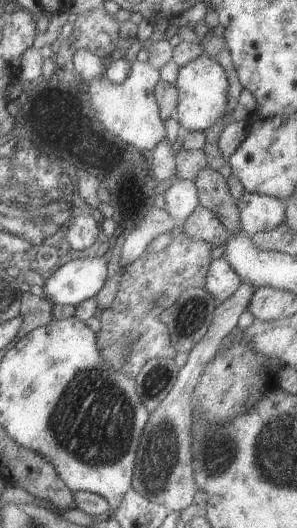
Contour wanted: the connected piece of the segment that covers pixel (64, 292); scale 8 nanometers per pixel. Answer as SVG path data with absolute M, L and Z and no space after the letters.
M109 257L79 258L62 265L45 280L41 291L52 305L78 306L97 295L109 277Z

